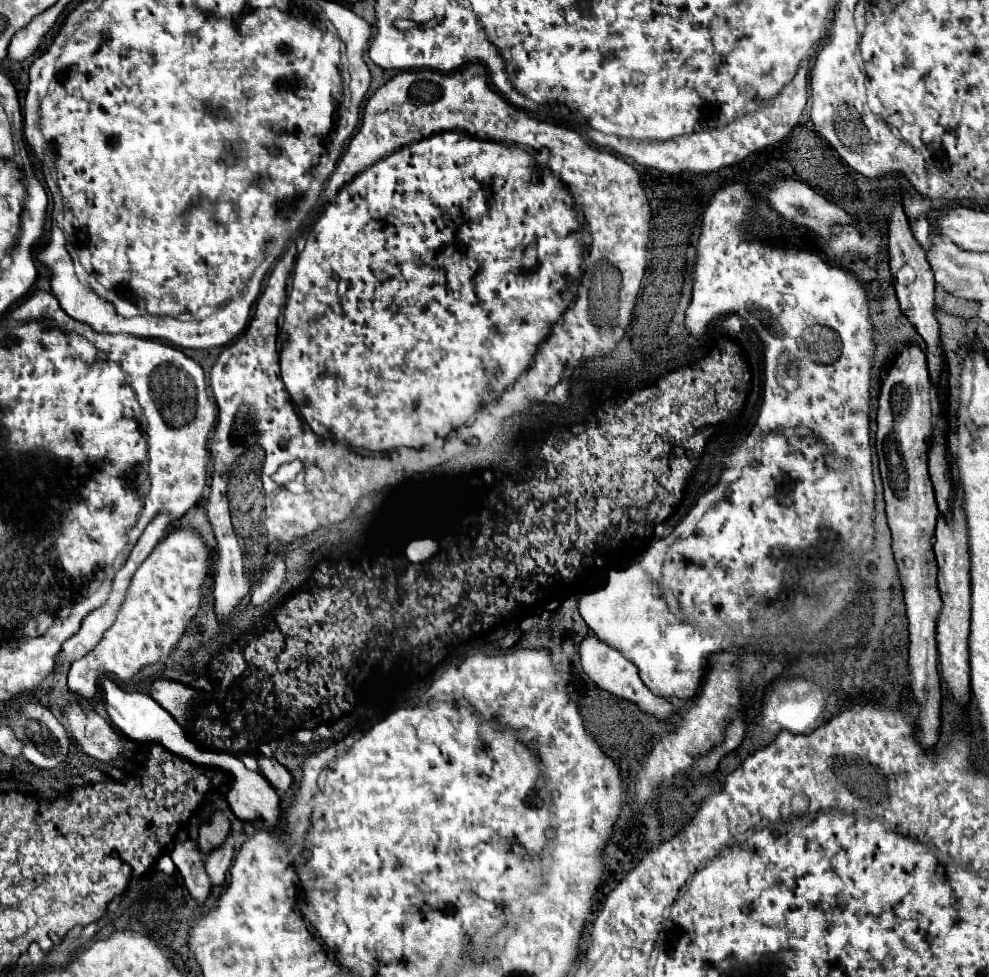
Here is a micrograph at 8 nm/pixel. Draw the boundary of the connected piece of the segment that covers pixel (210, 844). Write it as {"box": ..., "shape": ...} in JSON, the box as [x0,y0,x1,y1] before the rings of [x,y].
{"box":[199,812,231,854],"shape":[[[215,812],[209,822],[205,822],[199,830],[199,850],[203,854],[213,852],[215,848],[223,846],[225,840],[229,838],[231,824],[223,812]]]}

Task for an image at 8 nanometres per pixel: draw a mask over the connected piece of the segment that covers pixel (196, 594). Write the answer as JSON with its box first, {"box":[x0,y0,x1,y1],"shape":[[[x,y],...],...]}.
{"box":[67,532,207,698],"shape":[[[169,532],[169,536],[155,546],[151,556],[135,572],[113,626],[89,654],[71,664],[67,680],[69,688],[85,698],[93,698],[101,676],[115,674],[121,680],[129,680],[141,670],[141,666],[165,660],[183,636],[187,622],[197,614],[201,604],[199,588],[207,574],[207,558],[207,546],[197,532]]]}

